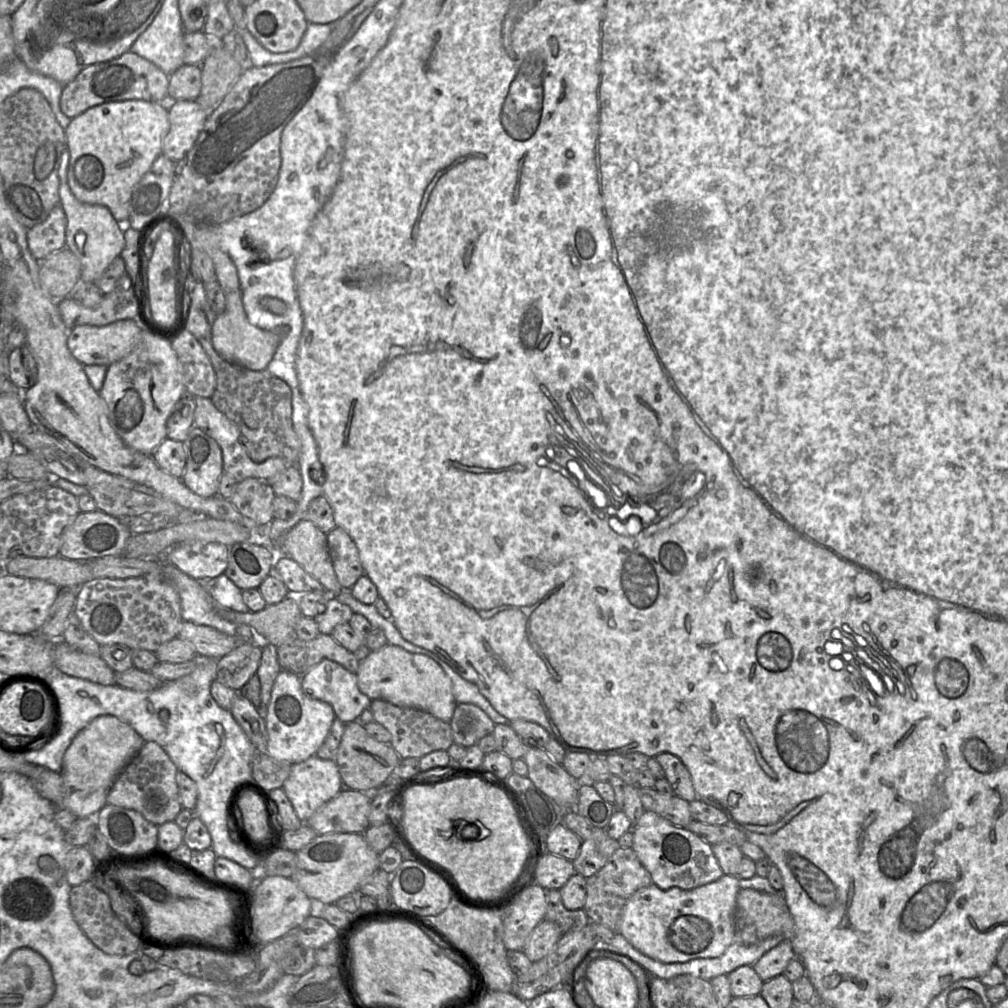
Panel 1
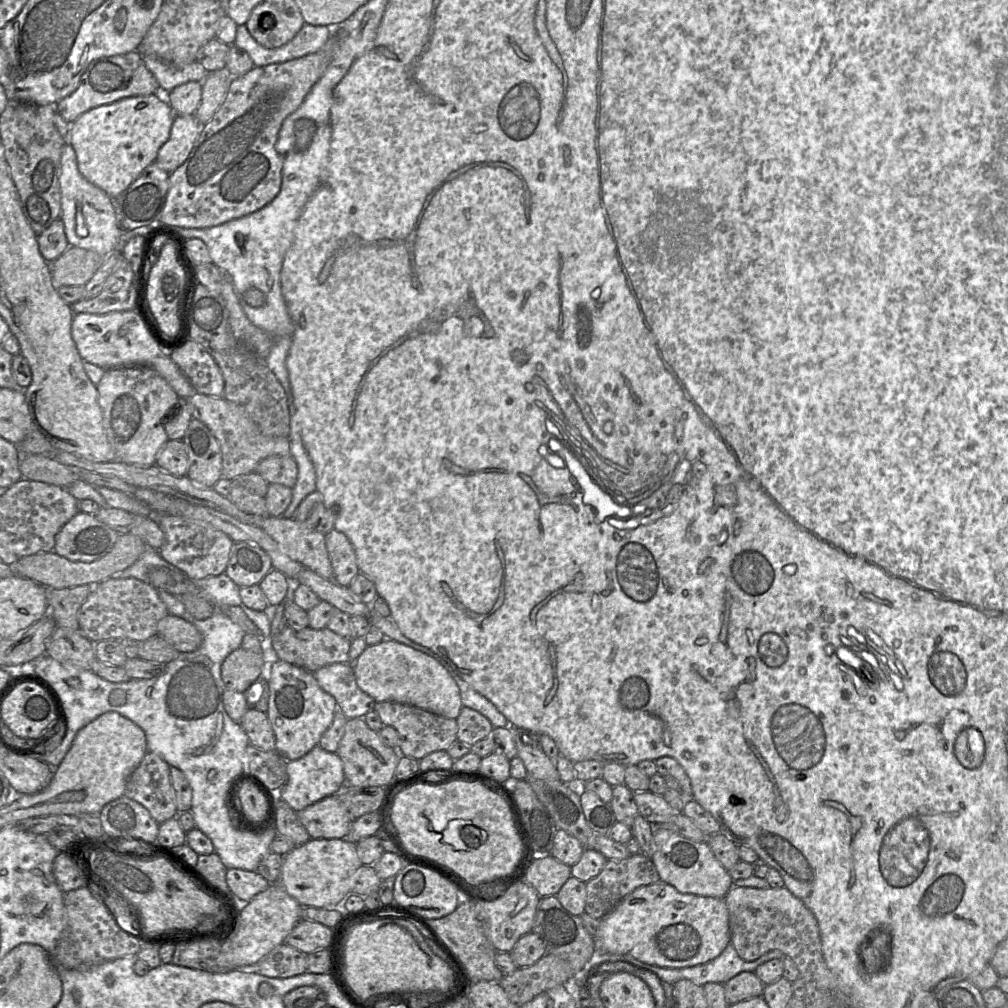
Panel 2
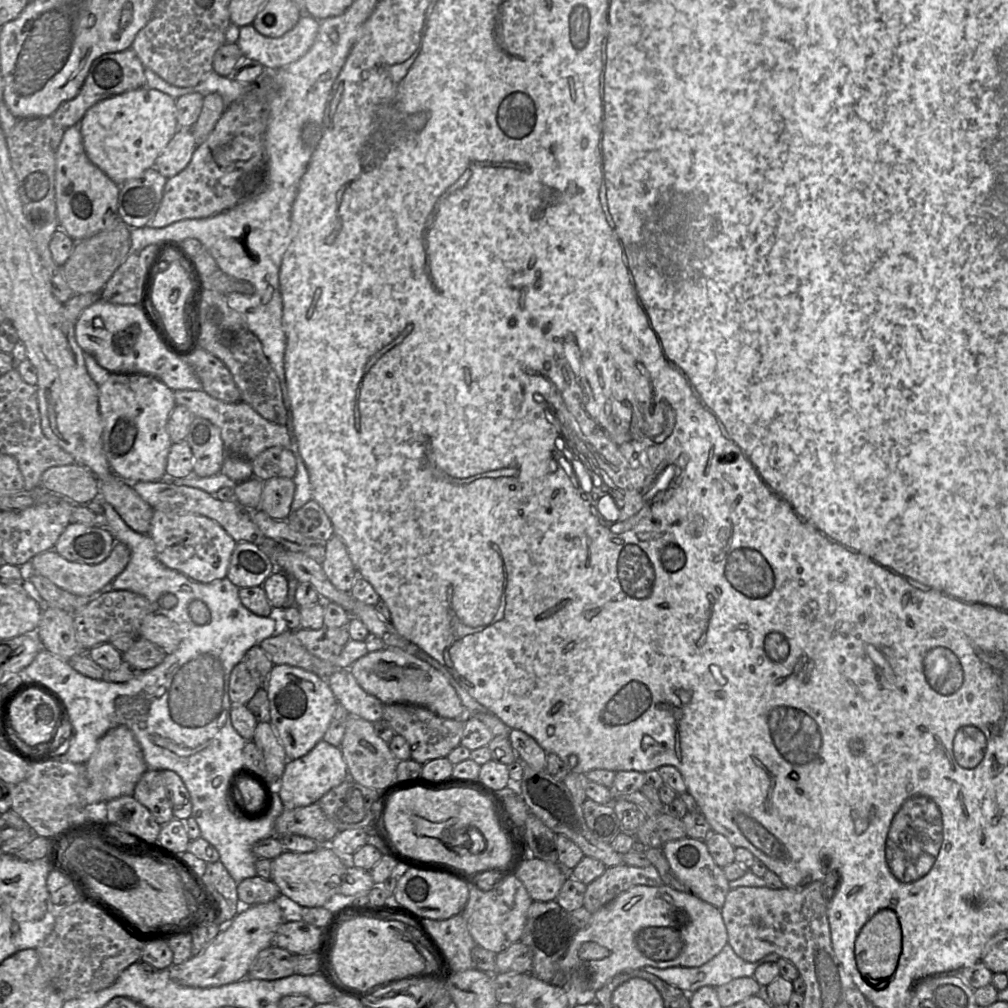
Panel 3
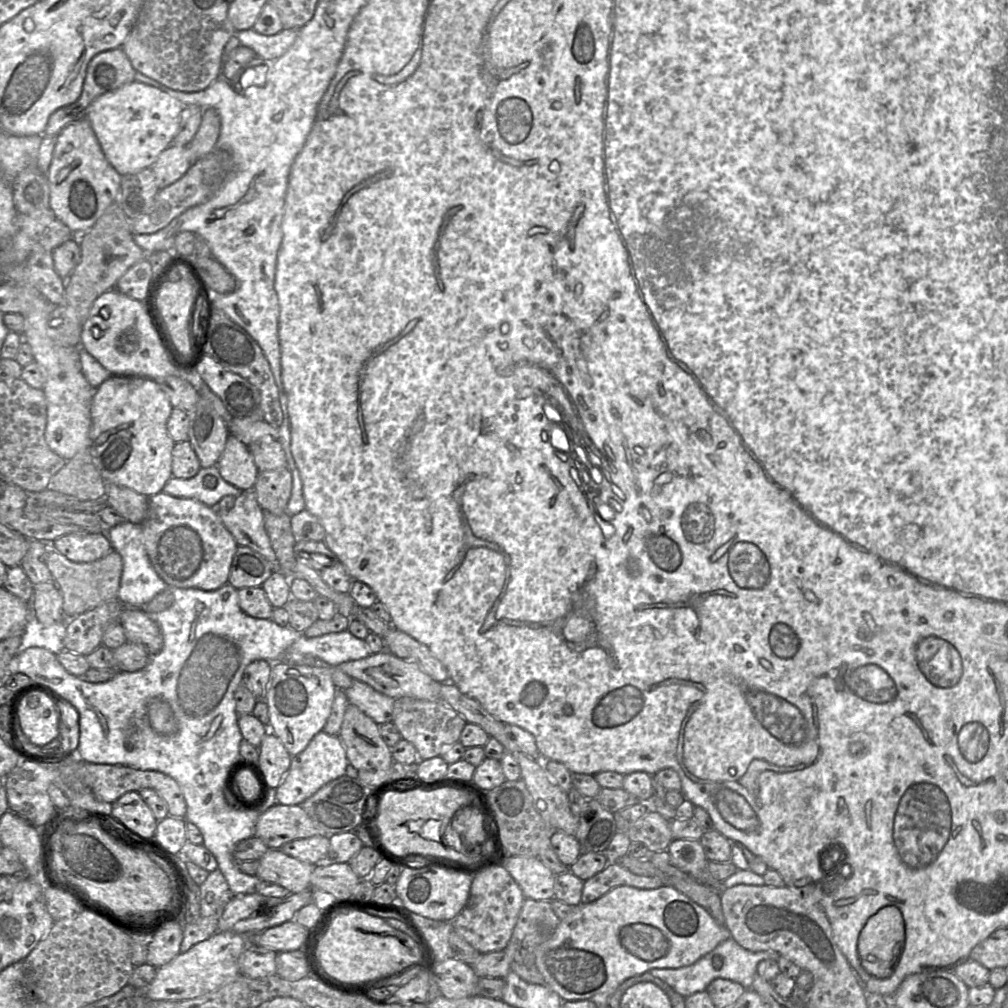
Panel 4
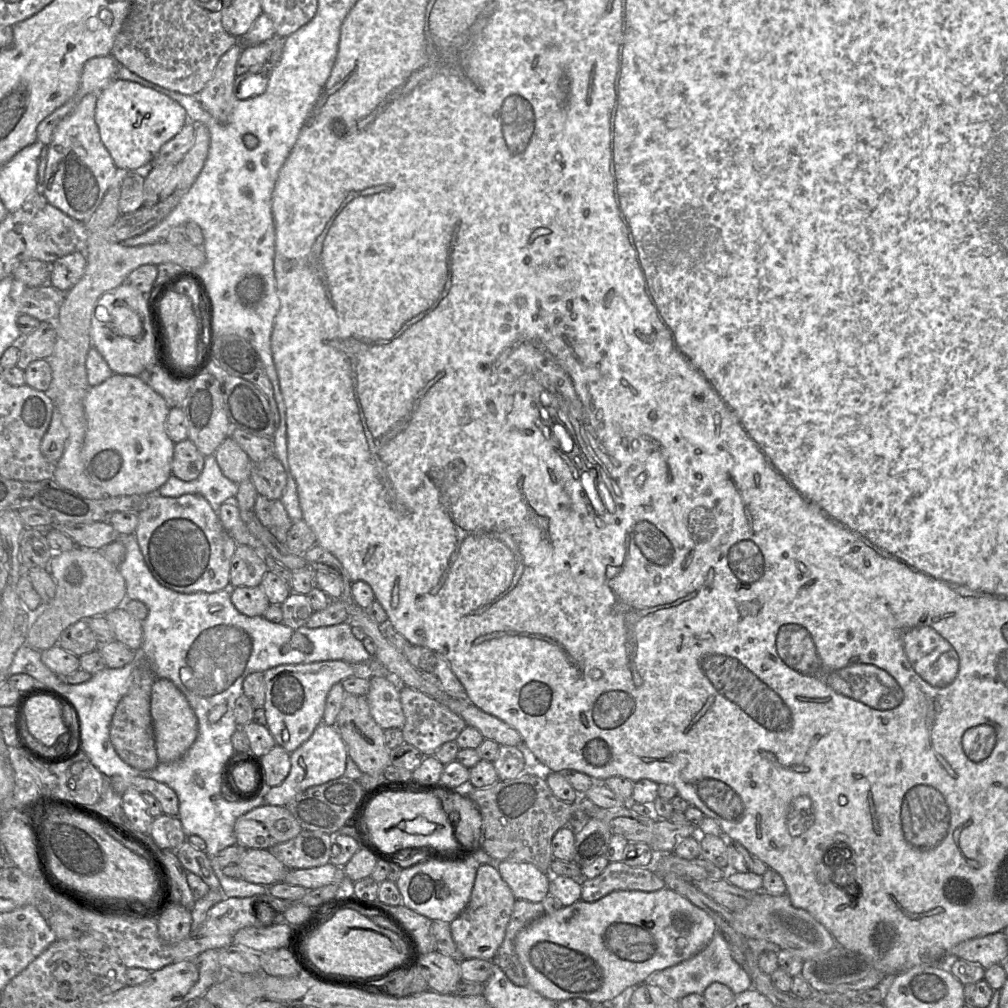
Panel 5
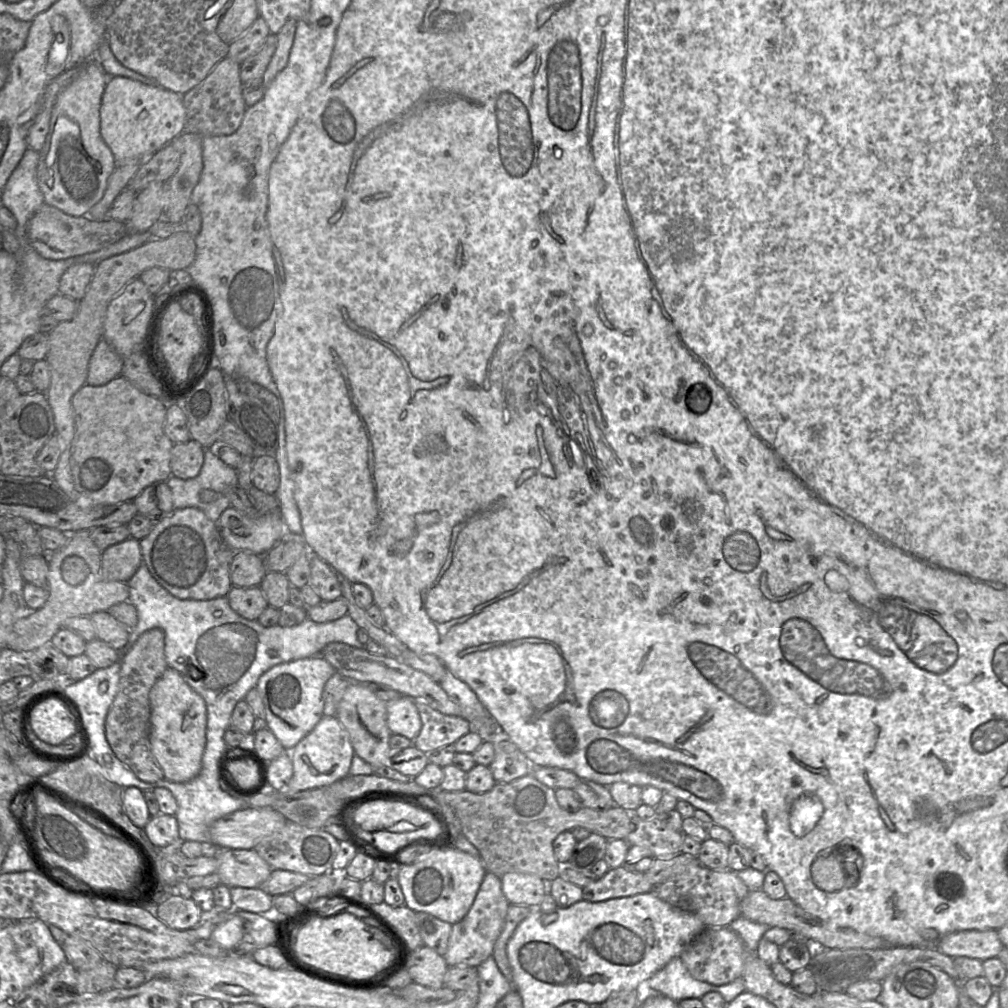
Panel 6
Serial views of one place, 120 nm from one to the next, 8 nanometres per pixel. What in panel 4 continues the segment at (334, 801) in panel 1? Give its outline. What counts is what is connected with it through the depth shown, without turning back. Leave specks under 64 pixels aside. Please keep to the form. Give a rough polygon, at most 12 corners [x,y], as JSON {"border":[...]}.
{"border":[[300,805],[262,812],[255,835],[269,849],[319,834]]}

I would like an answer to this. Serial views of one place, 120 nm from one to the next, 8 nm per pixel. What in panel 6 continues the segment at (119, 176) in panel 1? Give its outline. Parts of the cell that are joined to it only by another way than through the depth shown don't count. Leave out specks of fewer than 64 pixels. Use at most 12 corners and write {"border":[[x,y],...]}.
{"border":[[107,79],[100,132],[117,164],[186,131],[183,95]]}

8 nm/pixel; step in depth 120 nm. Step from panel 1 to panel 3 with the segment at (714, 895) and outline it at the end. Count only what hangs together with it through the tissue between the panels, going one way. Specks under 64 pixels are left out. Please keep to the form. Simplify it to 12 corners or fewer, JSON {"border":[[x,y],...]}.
{"border":[[667,885],[592,914],[561,960],[596,992],[642,967],[698,967],[728,943],[721,910]]}

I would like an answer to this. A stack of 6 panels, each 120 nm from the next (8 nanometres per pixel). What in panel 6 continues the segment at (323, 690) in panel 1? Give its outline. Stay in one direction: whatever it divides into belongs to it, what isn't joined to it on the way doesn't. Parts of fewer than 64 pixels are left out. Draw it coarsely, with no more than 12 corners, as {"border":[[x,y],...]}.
{"border":[[415,700],[386,701],[392,734],[416,739],[422,723]]}

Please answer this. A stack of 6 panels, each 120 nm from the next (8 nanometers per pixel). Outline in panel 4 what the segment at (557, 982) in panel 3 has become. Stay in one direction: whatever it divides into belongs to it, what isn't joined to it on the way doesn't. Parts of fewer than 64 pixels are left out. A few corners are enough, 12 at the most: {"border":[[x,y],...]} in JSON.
{"border":[[525,899],[504,949],[511,970],[545,985],[536,952],[560,921],[551,901]]}

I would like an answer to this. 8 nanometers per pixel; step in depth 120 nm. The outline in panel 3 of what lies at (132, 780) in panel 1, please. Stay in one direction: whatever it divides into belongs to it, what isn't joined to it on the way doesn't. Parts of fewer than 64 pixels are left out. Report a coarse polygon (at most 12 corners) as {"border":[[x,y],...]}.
{"border":[[147,769],[133,797],[158,824],[174,818],[161,771]]}

